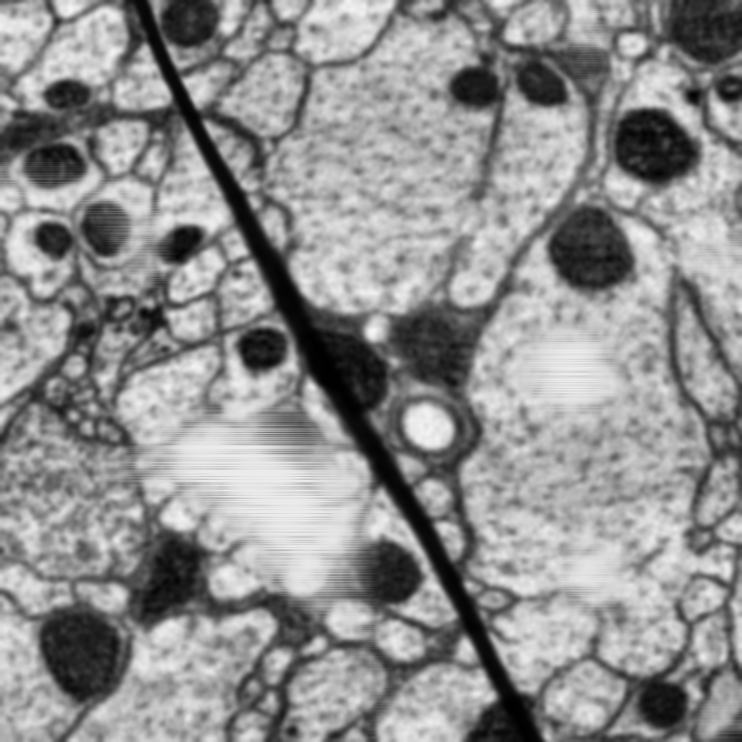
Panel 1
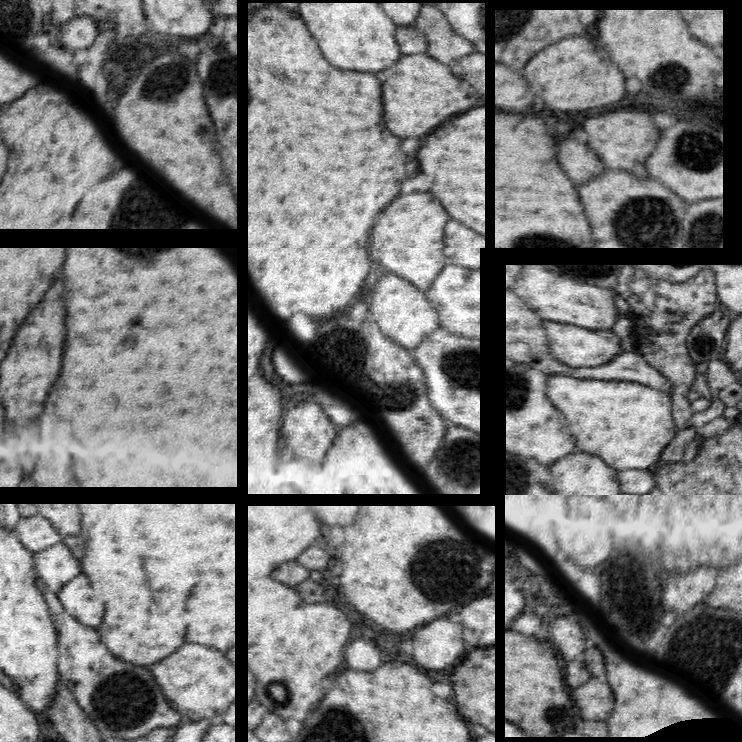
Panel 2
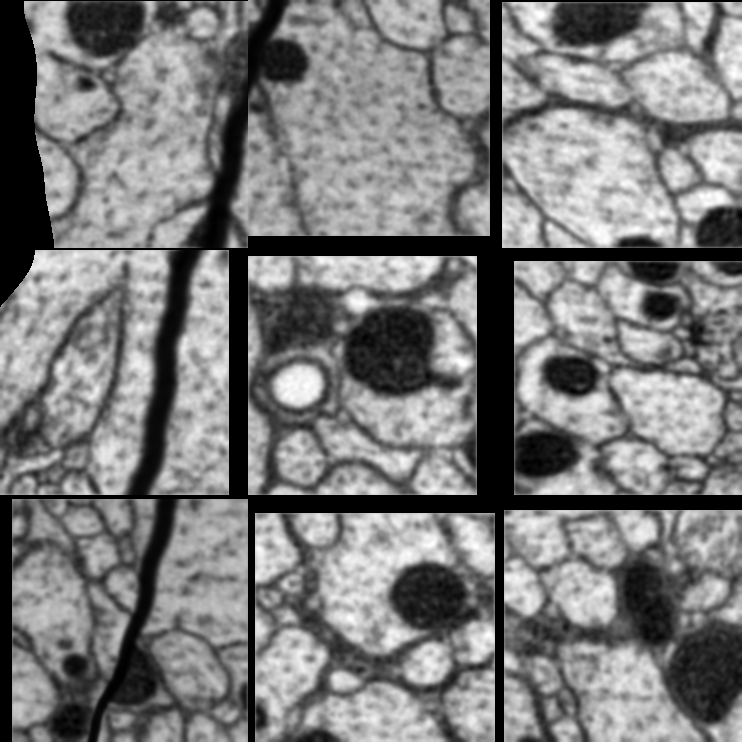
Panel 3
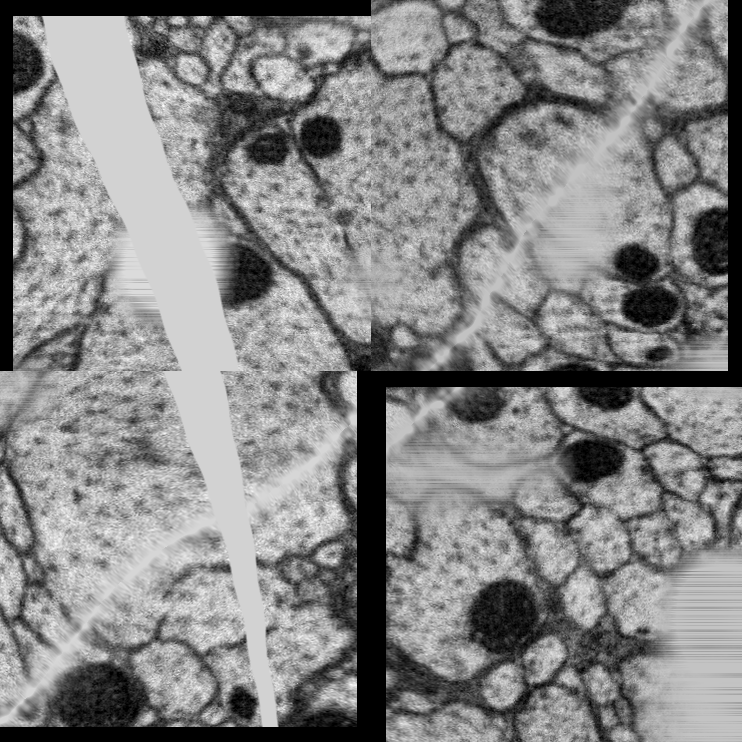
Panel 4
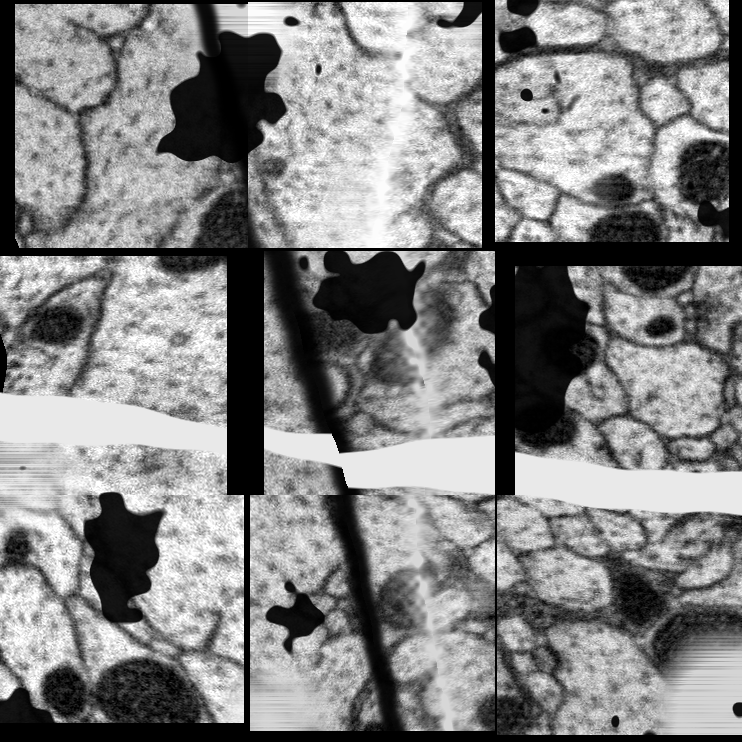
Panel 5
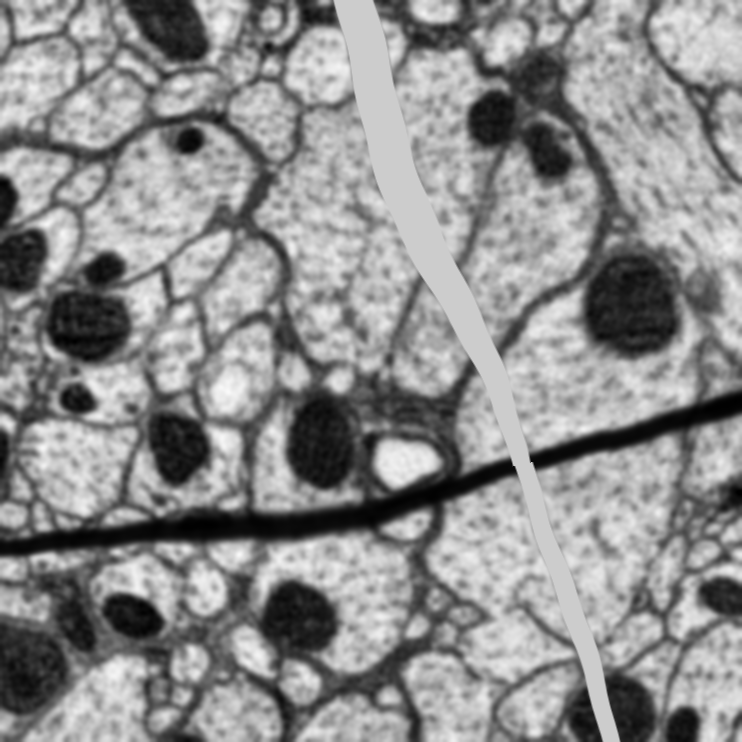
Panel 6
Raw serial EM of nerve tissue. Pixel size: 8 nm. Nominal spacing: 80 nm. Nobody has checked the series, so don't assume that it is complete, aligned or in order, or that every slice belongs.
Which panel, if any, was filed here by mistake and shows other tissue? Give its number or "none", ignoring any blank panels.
none

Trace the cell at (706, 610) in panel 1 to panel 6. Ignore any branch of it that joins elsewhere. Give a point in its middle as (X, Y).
(642, 630)

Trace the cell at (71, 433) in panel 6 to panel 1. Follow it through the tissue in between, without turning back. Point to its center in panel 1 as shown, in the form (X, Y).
(155, 402)

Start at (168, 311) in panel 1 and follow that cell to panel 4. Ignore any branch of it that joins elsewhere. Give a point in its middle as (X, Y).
(650, 350)

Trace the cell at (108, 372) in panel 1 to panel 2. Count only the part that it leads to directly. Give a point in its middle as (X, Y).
(666, 310)

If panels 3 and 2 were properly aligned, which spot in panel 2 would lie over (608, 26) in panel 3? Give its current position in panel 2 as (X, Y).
(518, 27)

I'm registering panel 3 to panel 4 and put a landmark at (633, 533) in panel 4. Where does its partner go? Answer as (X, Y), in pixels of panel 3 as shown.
(579, 535)

